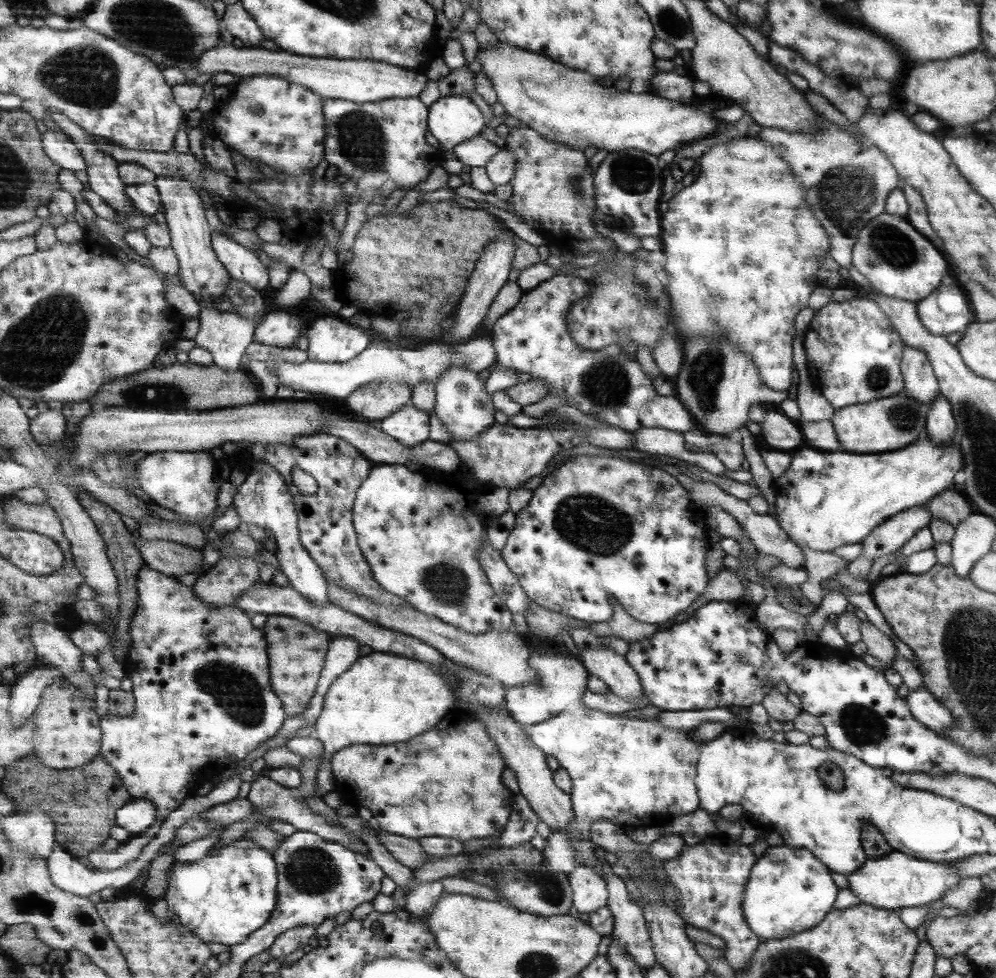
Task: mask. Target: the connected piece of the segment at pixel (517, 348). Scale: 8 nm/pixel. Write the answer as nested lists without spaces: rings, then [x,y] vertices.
[[[559,274],[541,282],[536,288],[522,291],[517,304],[500,316],[491,329],[490,341],[495,353],[495,362],[503,368],[512,368],[530,380],[542,380],[547,396],[559,396],[567,406],[579,410],[607,427],[619,427],[630,433],[640,428],[662,428],[673,432],[699,431],[698,422],[676,396],[659,396],[652,385],[652,378],[642,369],[636,359],[624,353],[616,344],[590,351],[575,344],[566,325],[570,306],[590,291],[586,280]]]

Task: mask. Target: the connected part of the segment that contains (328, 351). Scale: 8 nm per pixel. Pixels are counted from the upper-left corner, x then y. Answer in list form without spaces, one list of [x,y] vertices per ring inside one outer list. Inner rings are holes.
[[[335,315],[317,319],[305,332],[310,338],[308,359],[338,363],[357,356],[367,345],[367,332]]]

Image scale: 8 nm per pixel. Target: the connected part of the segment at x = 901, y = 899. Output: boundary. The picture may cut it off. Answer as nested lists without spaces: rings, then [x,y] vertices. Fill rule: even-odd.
[[[892,850],[883,857],[866,859],[857,871],[845,875],[845,880],[846,890],[851,891],[859,903],[893,911],[932,904],[957,887],[961,878],[954,870],[954,863],[919,860],[918,857]]]

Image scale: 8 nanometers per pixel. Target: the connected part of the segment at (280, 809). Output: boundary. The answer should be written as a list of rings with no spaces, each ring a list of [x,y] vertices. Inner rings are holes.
[[[307,757],[305,758],[304,777],[302,779],[302,785],[299,788],[287,788],[277,784],[272,778],[268,776],[258,776],[257,780],[252,782],[251,789],[247,798],[249,802],[253,803],[254,810],[260,814],[260,816],[268,816],[268,818],[277,818],[285,820],[291,823],[297,831],[311,831],[315,834],[321,835],[323,840],[331,841],[335,844],[340,844],[353,852],[357,852],[362,855],[368,854],[368,848],[362,843],[351,831],[340,829],[339,827],[329,824],[323,816],[317,814],[307,803],[306,798],[315,793],[316,778],[319,768],[320,757]]]

